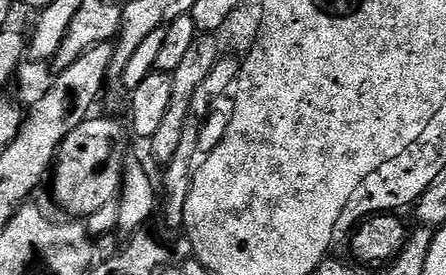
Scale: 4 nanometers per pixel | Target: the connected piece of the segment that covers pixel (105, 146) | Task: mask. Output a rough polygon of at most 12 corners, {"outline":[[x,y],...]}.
{"outline":[[85,119],[58,146],[54,195],[74,217],[122,190],[127,132]]}

